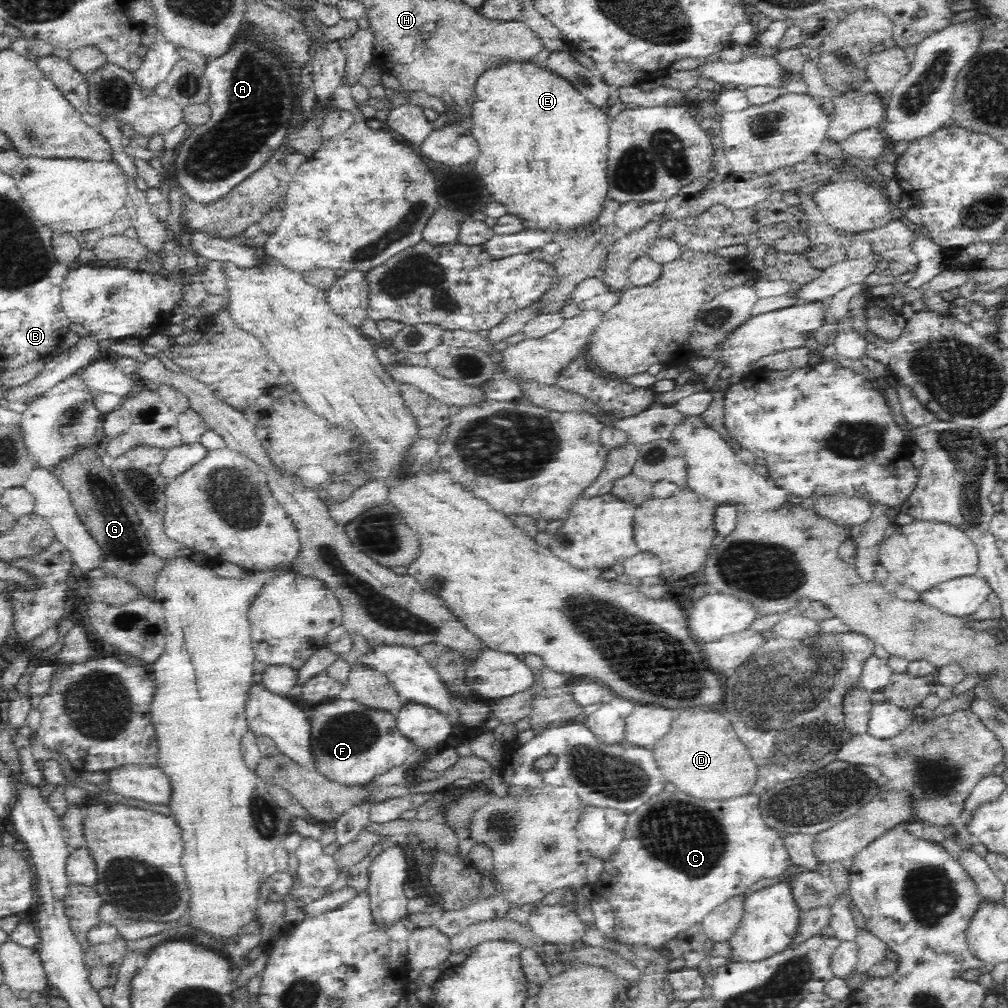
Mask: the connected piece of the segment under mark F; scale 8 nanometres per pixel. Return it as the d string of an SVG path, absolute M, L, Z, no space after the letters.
M336 698L314 704L307 717L311 726L312 768L324 778L344 786L368 785L372 778L404 764L416 751L415 746L400 734L393 714L368 708L354 699Z

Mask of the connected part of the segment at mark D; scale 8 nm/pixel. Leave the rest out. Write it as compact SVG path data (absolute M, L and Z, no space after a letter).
M678 708L674 710L672 730L664 736L653 755L662 776L678 790L706 800L724 800L750 794L758 775L758 765L752 760L750 750L736 736L728 718L714 708Z

